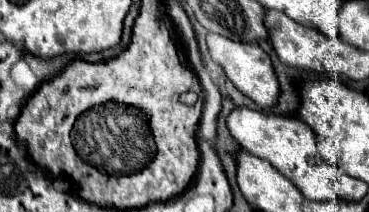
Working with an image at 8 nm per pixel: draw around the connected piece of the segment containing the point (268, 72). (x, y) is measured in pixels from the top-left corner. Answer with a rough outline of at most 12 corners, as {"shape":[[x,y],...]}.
{"shape":[[208,33],[210,57],[260,107],[280,85],[256,43]]}

